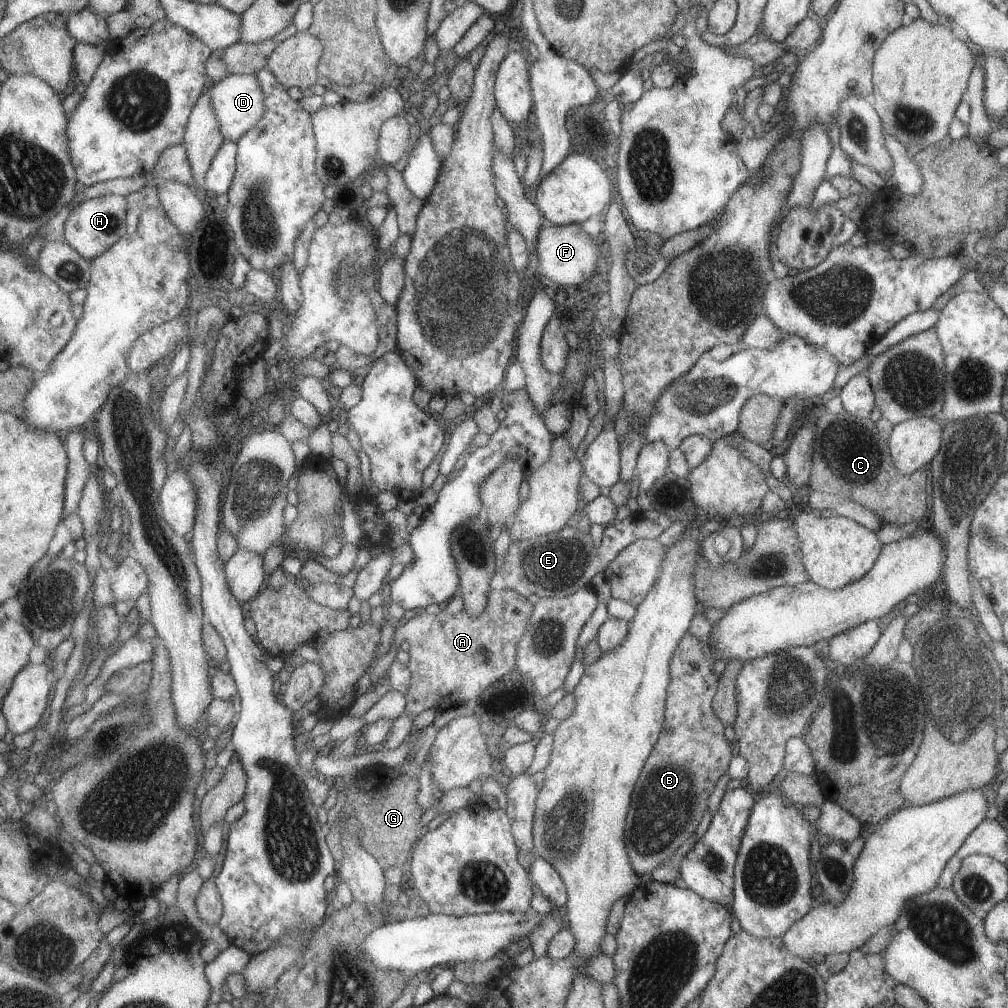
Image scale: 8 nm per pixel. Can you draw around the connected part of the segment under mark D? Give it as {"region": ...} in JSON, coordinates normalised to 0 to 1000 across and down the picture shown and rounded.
{"region":[[[228,73],[215,83],[210,83],[207,91],[223,139],[236,141],[263,115],[263,91],[255,74]]]}

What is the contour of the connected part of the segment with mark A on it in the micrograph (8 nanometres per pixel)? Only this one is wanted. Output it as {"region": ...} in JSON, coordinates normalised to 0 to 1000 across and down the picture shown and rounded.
{"region":[[[486,584],[483,587],[483,599],[481,599],[479,607],[471,613],[467,613],[467,609],[463,609],[460,604],[453,609],[446,610],[442,609],[438,602],[434,609],[420,607],[407,615],[396,617],[392,626],[392,634],[395,637],[402,635],[406,638],[404,663],[408,675],[403,689],[404,703],[400,708],[413,711],[423,704],[438,707],[444,703],[452,702],[473,692],[477,688],[477,685],[481,685],[483,681],[487,681],[489,677],[510,664],[513,635],[517,633],[517,629],[525,617],[527,605],[529,605],[529,600],[509,585]]]}

